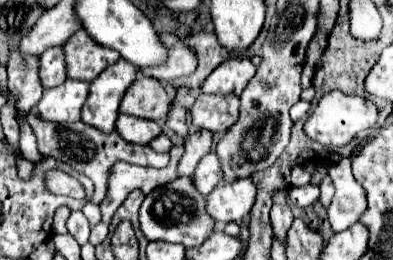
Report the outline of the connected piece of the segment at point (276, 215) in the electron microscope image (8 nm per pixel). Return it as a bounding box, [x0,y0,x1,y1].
[270,191,292,243]

